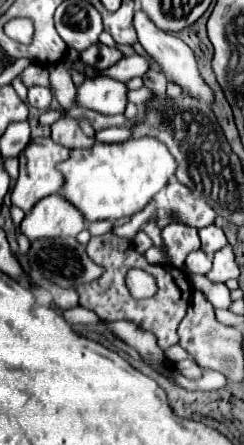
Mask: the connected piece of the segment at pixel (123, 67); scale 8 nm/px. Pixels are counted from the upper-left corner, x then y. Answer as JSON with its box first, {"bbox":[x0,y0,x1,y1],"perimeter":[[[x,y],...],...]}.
{"bbox":[102,55,150,81],"perimeter":[[[134,55],[134,57],[124,57],[118,65],[102,71],[102,75],[118,79],[118,81],[128,81],[132,77],[142,77],[148,71],[148,67],[150,67],[150,59],[148,57]]]}

